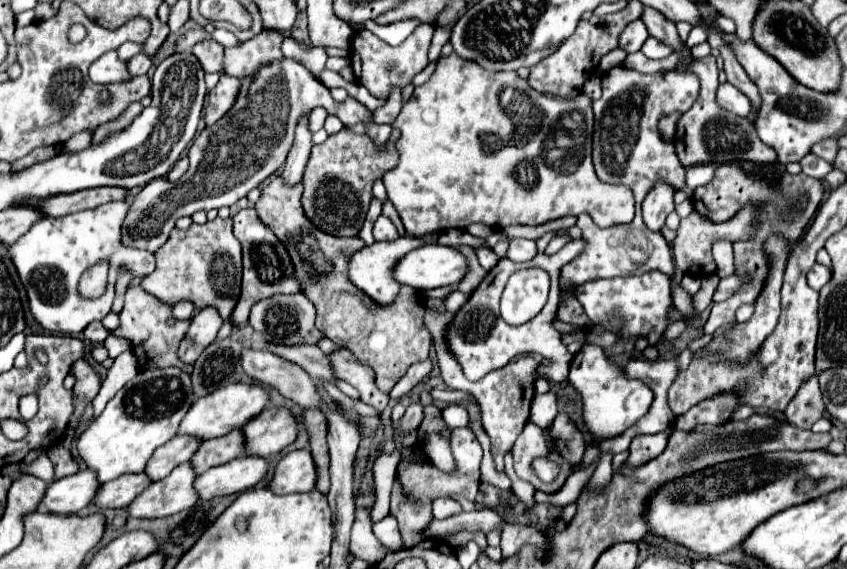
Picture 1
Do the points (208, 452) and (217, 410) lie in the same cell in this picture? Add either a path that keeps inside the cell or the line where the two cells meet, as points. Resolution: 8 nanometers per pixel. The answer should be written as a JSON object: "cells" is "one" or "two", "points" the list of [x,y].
{"cells":"two","points":[[200,442],[212,440],[213,438],[220,438],[226,436],[227,434],[230,434],[233,430],[241,429]]}

